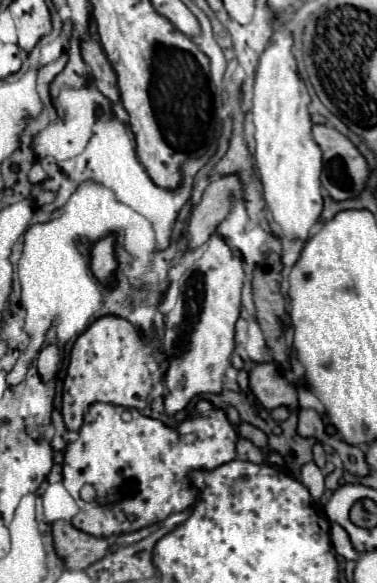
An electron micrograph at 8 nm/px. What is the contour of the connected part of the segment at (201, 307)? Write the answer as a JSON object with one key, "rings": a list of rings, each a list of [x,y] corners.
{"rings":[[[213,234],[201,252],[201,256],[193,262],[193,266],[179,278],[179,298],[175,308],[167,314],[165,334],[163,334],[163,354],[167,360],[165,370],[165,412],[175,416],[185,410],[187,404],[201,394],[221,394],[225,388],[225,372],[231,364],[231,354],[235,348],[235,322],[241,312],[241,288],[245,282],[245,270],[241,258],[231,254],[231,248],[225,240]]]}

